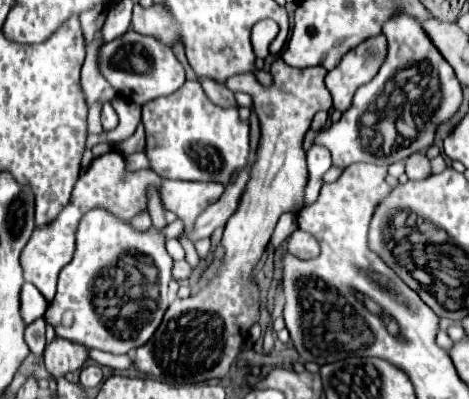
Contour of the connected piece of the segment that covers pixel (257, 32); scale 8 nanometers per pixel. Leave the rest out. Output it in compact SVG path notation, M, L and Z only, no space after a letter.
M272 19L256 23L251 30L251 43L257 58L265 59L269 54L269 45L277 36L279 26Z

